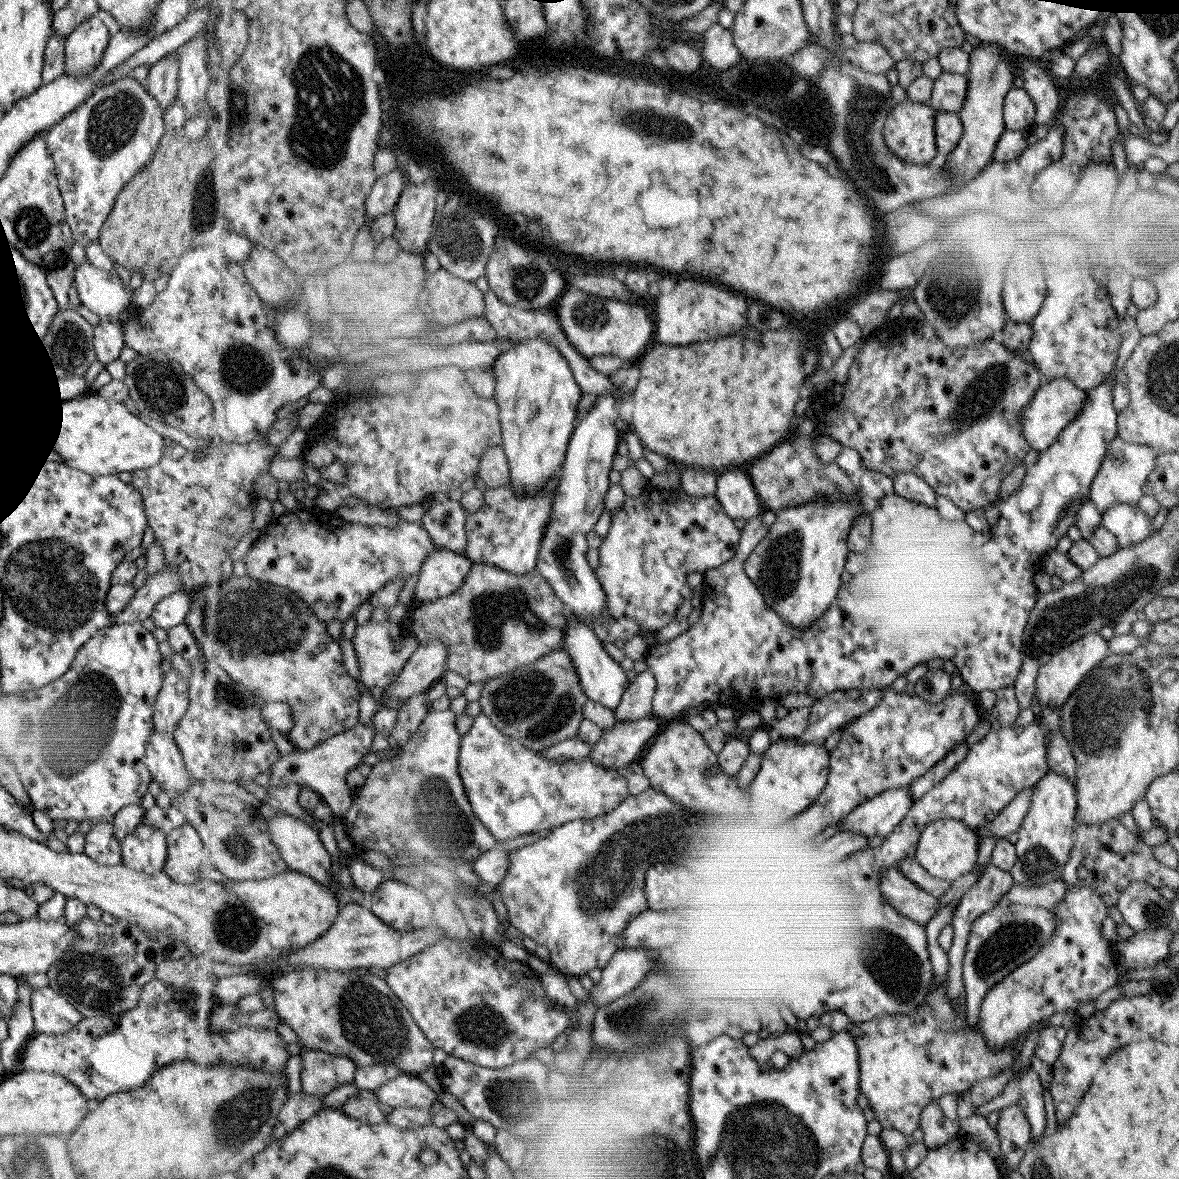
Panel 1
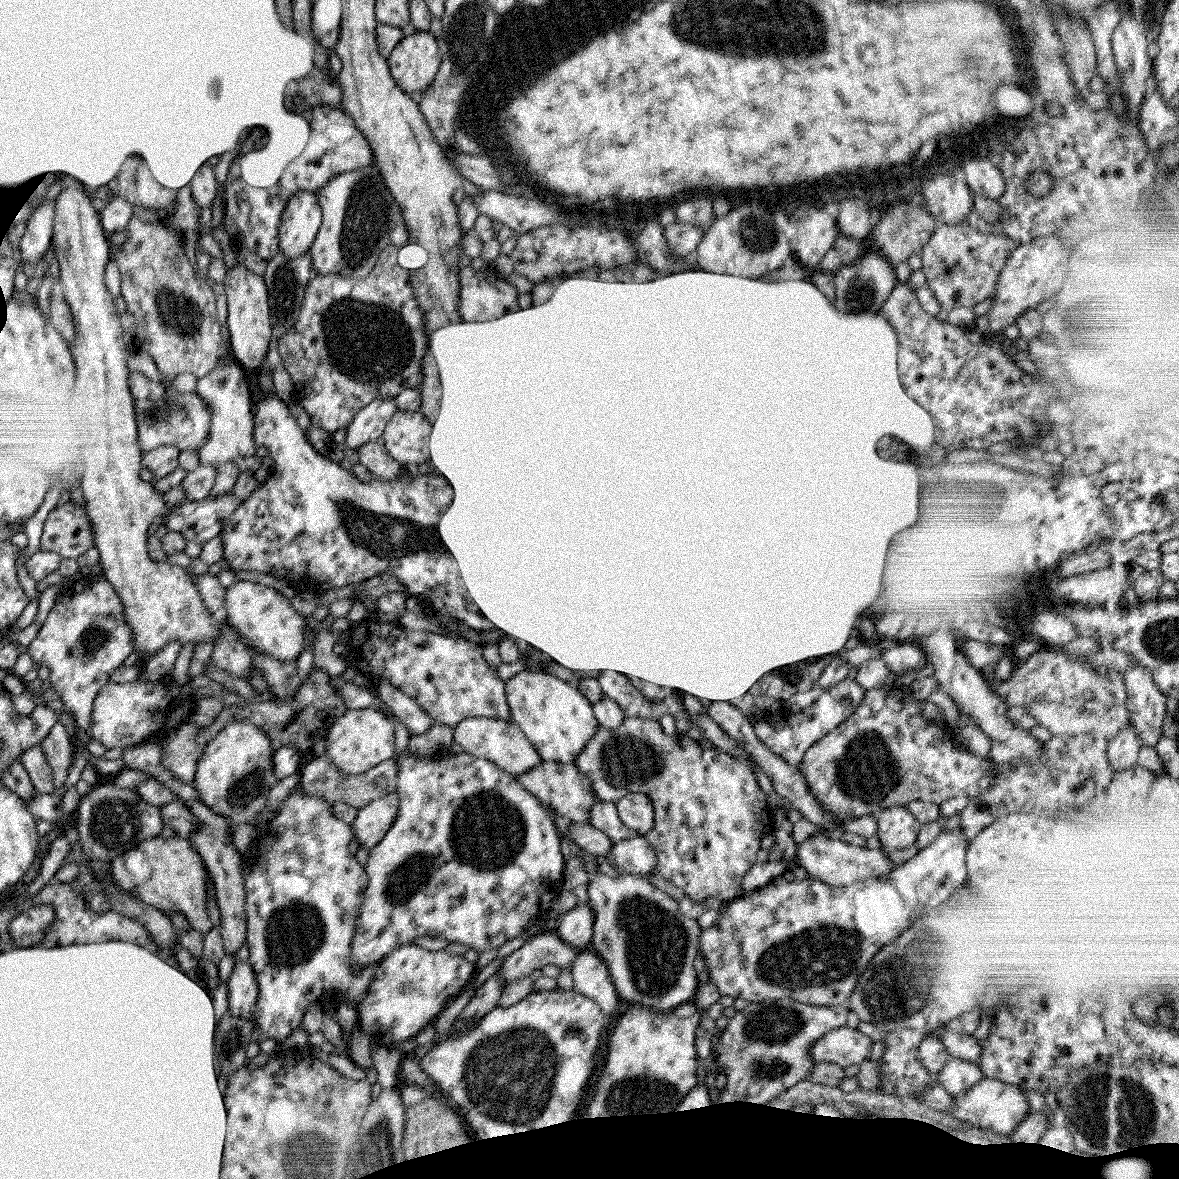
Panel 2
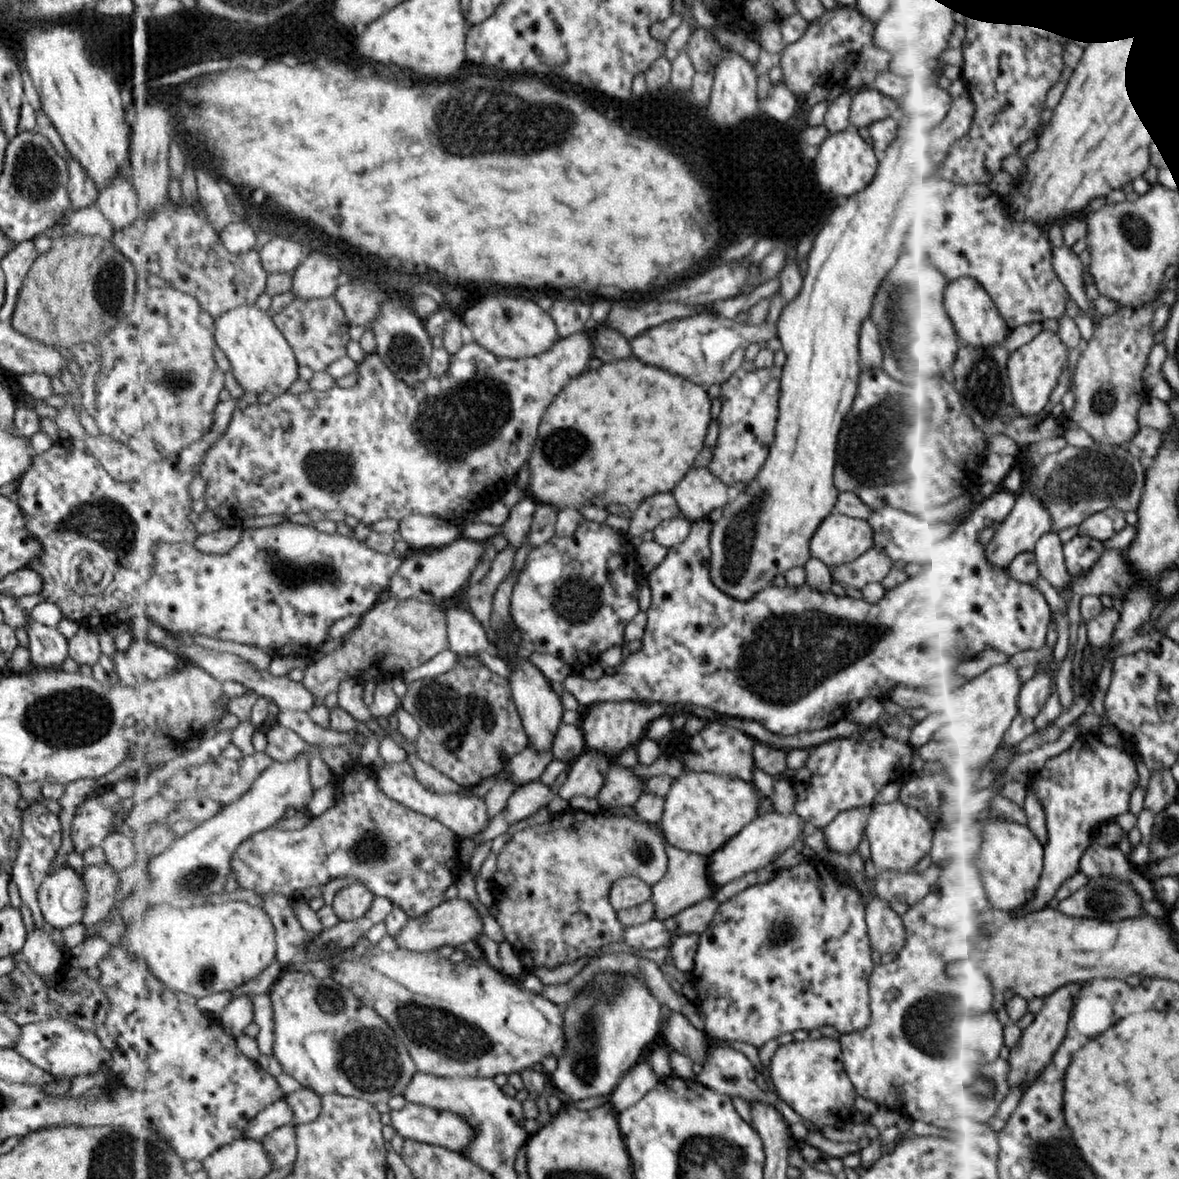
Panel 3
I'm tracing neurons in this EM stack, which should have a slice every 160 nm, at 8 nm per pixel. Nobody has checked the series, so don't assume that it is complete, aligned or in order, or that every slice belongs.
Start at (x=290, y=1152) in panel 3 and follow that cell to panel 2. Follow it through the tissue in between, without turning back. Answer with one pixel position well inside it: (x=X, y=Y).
(x=957, y=1076)

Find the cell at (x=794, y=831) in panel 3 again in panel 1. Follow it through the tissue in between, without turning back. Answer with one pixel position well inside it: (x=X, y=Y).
(x=879, y=816)

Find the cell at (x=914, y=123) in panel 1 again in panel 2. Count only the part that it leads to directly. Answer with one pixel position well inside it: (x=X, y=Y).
(x=415, y=62)

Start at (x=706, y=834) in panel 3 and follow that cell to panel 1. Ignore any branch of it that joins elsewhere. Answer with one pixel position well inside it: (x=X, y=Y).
(x=793, y=774)

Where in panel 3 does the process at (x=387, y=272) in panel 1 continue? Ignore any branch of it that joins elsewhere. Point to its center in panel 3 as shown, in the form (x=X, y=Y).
(x=319, y=330)

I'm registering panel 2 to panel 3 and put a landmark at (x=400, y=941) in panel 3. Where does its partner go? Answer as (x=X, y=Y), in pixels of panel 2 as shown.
(x=846, y=868)

